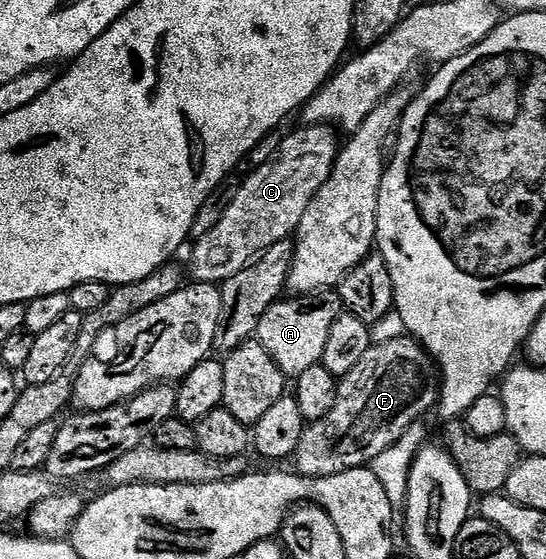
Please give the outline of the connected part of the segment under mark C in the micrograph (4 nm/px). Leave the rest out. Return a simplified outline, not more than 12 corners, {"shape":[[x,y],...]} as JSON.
{"shape":[[302,125],[241,180],[193,244],[195,282],[226,282],[297,232],[340,150]]}

